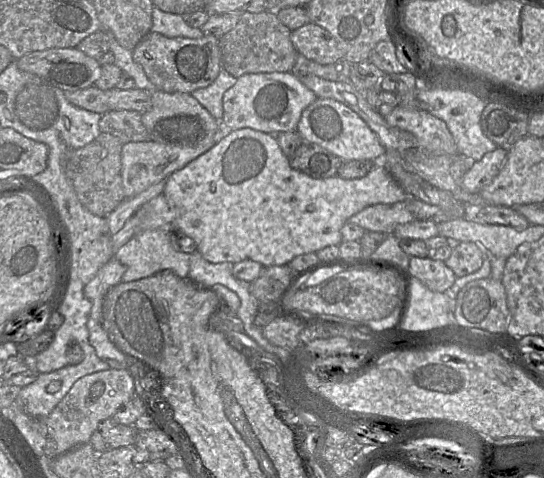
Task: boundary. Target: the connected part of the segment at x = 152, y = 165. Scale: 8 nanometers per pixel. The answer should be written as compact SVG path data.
M219 122L219 129L213 139L203 140L196 147L170 146L152 140L124 144L121 149L121 177L124 200L140 194L161 180L166 180L170 174L183 168L190 161L213 147L226 134L228 132L221 127L221 123Z

